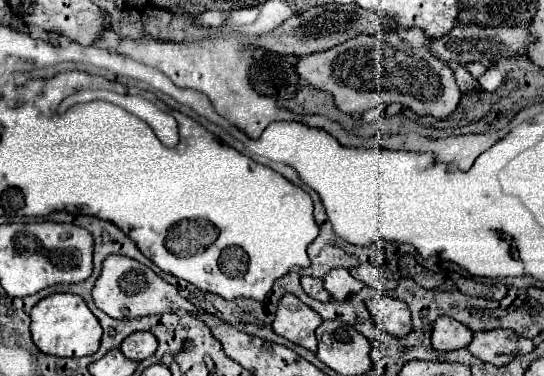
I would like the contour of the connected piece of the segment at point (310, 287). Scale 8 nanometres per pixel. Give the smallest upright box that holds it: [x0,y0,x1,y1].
[300,277,330,301]

